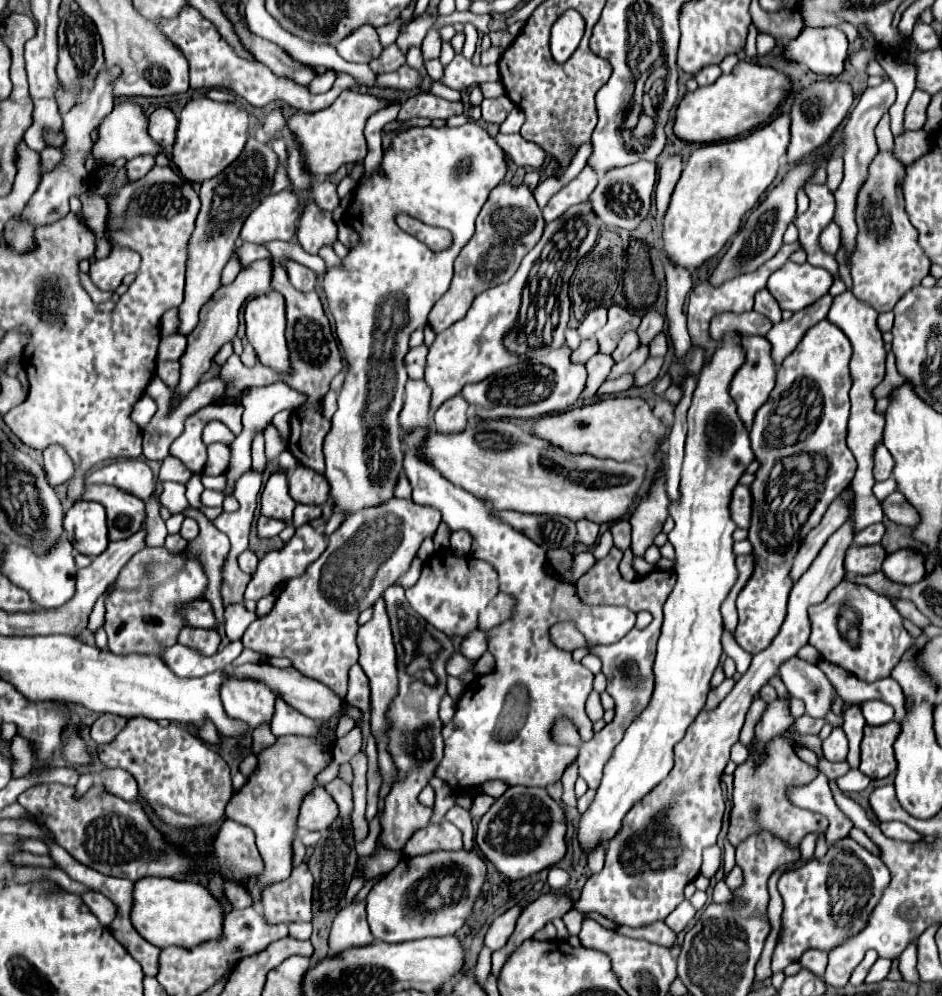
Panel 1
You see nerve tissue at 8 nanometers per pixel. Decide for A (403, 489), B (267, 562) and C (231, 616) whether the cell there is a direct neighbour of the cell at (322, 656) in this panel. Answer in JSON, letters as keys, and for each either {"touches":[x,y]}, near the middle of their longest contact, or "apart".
{"A":{"touches":[402,498]},"B":{"touches":[312,563]},"C":{"touches":[247,627]}}

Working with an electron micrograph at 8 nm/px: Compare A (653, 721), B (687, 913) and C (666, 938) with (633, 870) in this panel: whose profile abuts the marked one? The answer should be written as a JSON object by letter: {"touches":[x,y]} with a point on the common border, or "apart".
{"A":{"touches":[659,782]},"B":{"touches":[674,909]},"C":{"touches":[640,926]}}

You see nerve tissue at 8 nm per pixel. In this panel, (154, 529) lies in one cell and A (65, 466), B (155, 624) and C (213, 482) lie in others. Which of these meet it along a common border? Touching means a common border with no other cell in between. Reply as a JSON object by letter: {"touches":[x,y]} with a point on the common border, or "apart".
{"A":"apart","B":{"touches":[154,547]},"C":"apart"}

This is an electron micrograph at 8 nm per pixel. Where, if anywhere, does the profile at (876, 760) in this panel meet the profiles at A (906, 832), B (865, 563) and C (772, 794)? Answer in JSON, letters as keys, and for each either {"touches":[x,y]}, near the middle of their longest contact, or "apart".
{"A":"apart","B":"apart","C":"apart"}

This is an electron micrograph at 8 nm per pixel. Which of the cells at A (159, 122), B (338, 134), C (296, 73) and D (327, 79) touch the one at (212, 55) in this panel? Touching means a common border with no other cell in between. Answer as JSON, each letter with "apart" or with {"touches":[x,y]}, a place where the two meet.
{"A":"apart","B":{"touches":[328,105]},"C":{"touches":[278,75]},"D":{"touches":[324,91]}}

